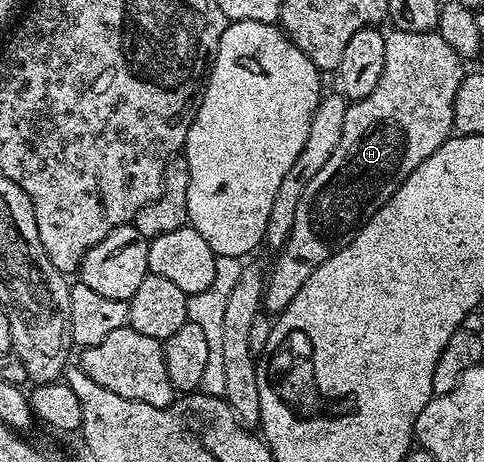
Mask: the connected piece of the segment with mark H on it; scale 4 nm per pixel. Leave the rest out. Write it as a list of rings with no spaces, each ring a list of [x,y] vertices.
[[[392,30],[384,41],[386,66],[382,66],[378,86],[366,98],[349,103],[338,150],[330,154],[330,162],[302,190],[298,214],[294,214],[294,230],[290,230],[290,238],[275,255],[272,276],[270,272],[264,285],[265,313],[284,312],[294,302],[294,294],[306,286],[306,278],[337,248],[349,244],[356,231],[395,194],[410,173],[453,135],[456,95],[466,75],[460,56],[437,31]]]

